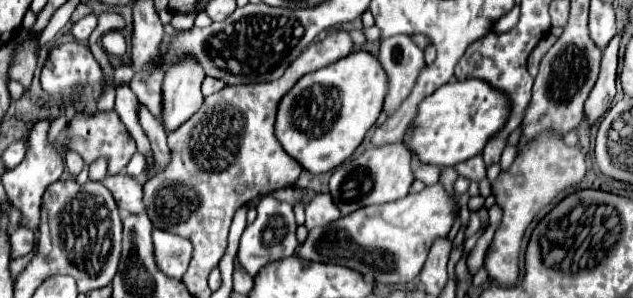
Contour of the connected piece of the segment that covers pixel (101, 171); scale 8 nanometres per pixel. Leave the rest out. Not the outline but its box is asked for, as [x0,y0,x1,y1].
[88,159,106,181]

